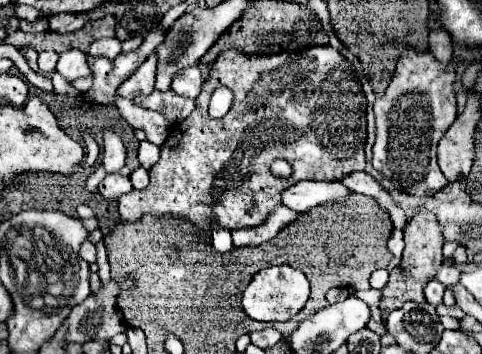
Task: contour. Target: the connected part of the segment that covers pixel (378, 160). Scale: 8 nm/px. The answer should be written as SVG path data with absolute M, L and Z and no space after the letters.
M405 49L405 51L401 53L399 61L397 61L395 77L393 77L393 81L389 83L385 95L375 101L375 107L373 107L373 109L375 109L375 119L377 119L377 139L375 139L375 145L373 145L373 167L375 167L379 173L383 173L389 181L393 181L393 185L395 185L399 191L405 191L405 193L417 195L417 197L431 197L431 195L435 195L437 191L441 191L441 189L445 189L447 185L451 185L451 183L447 183L447 177L443 175L443 171L441 171L439 165L437 165L437 143L439 143L439 139L447 133L449 125L451 125L451 123L455 121L455 117L457 117L457 95L455 95L455 89L453 89L457 65L459 65L457 59L451 59L447 65L439 63L431 51L419 53L419 51L415 51L415 49Z

